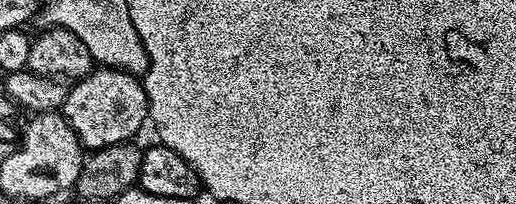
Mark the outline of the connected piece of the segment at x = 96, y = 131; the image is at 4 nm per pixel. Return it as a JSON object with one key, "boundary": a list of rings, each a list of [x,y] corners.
{"boundary":[[[94,67],[88,76],[69,88],[65,105],[59,109],[65,121],[75,130],[82,149],[94,150],[132,141],[149,120],[149,99],[144,83],[138,77],[118,68]]]}

